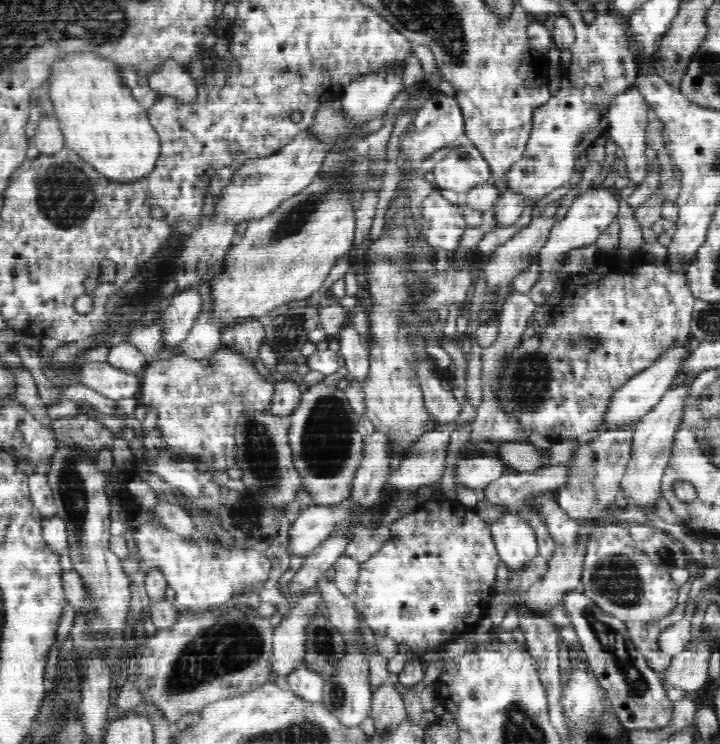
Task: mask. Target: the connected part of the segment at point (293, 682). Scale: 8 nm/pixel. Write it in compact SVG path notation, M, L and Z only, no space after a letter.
M300 663L296 670L286 678L284 686L308 702L320 703L325 687L325 679Z

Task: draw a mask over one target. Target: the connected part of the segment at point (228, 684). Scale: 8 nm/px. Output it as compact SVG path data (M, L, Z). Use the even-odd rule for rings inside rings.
M237 601L201 615L180 615L174 628L158 629L141 652L138 688L142 702L154 704L174 726L182 716L202 712L207 704L269 683L273 630L269 620Z

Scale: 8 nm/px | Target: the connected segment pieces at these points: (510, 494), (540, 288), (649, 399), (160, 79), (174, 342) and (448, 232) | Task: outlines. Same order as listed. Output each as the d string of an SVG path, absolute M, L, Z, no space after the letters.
M568 463L548 465L534 472L505 472L478 492L481 500L517 510L525 498L554 493L568 482Z
M612 188L589 190L573 201L565 217L552 226L548 240L538 254L541 269L540 281L527 292L527 296L536 303L536 306L555 302L554 285L559 281L562 264L566 262L566 253L570 252L570 249L584 248L594 244L602 236L602 232L614 222L619 208L620 200L616 200Z
M682 345L670 347L650 368L646 368L645 371L639 372L632 376L630 380L627 380L624 386L618 388L610 396L609 408L605 413L606 417L602 418L602 424L599 425L596 433L625 427L626 425L634 425L648 414L658 404L664 393L672 388L672 381L680 374L680 370L682 370L682 366L688 358L688 352L689 350Z
M174 61L161 64L149 77L148 86L159 95L174 97L176 101L192 104L196 100L197 85L190 73Z
M194 287L181 293L178 291L170 305L162 312L166 348L178 346L188 336L205 299L196 292Z
M433 190L432 193L424 200L424 236L430 248L443 248L447 252L453 252L456 255L463 253L460 244L460 238L466 230L467 224L461 208L458 204L451 204L442 197L441 190Z

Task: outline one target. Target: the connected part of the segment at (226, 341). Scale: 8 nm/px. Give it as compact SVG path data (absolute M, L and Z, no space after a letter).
M259 319L245 320L234 323L233 326L222 327L222 346L234 349L254 363L258 356L260 346L265 338L266 329Z

